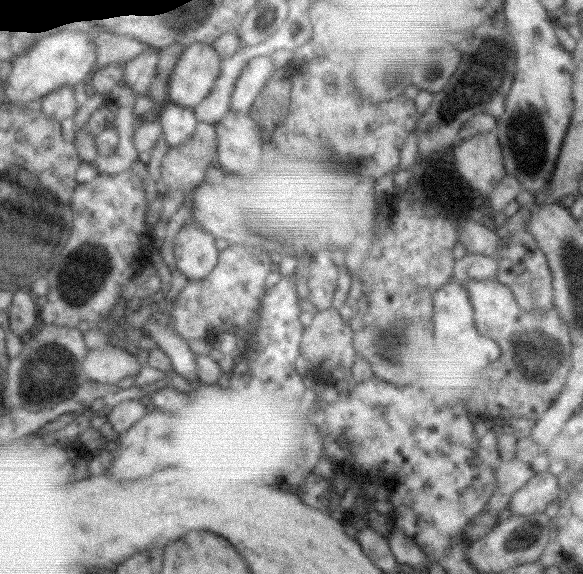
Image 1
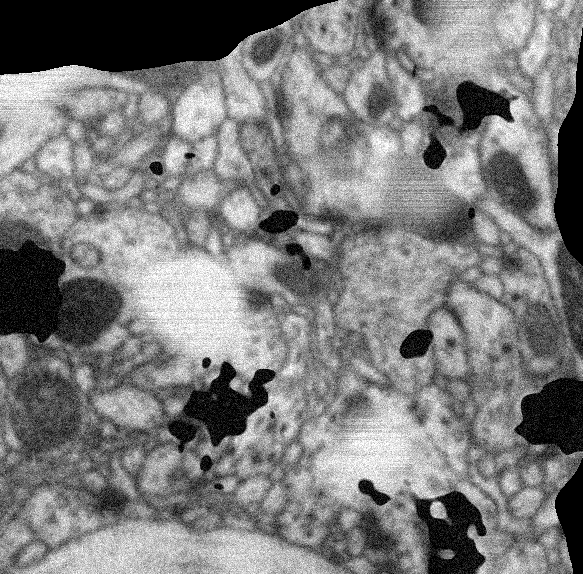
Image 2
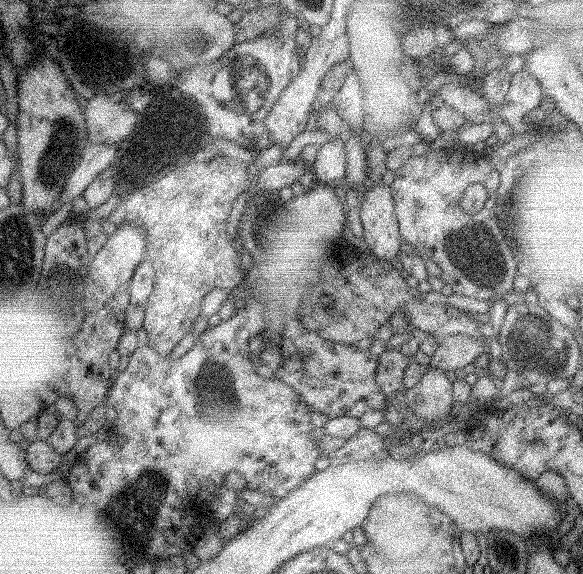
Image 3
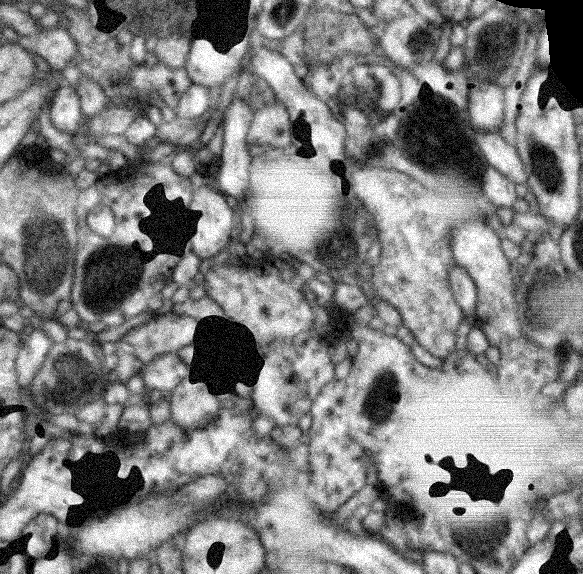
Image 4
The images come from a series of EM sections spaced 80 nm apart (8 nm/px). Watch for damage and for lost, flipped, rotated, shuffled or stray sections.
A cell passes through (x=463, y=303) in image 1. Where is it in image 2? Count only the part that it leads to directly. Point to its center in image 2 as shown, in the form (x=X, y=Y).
(x=447, y=338)

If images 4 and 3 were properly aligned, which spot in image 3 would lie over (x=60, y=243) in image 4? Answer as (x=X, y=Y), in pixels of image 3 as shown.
(x=514, y=213)

